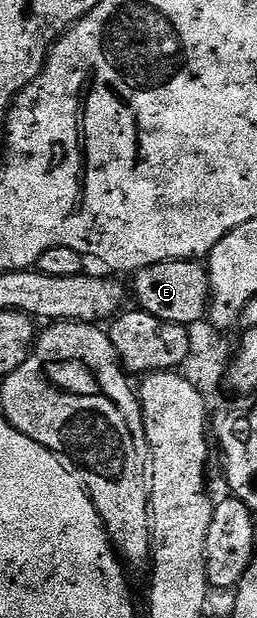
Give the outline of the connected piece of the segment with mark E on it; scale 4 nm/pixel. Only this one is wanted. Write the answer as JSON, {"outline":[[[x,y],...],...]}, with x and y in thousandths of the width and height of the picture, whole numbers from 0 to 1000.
{"outline":[[[650,421],[646,424],[615,424],[599,430],[568,430],[564,434],[545,434],[537,439],[510,448],[514,466],[506,460],[506,472],[529,477],[529,492],[525,497],[541,503],[564,505],[568,508],[599,508],[599,515],[630,515],[630,521],[677,521],[681,524],[712,524],[720,528],[751,528],[774,518],[790,519],[809,510],[809,487],[817,484],[817,474],[809,471],[809,435],[790,426],[767,424],[759,421]]]}

